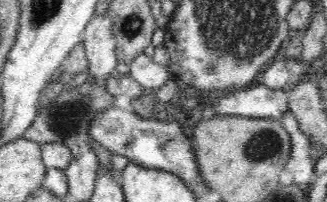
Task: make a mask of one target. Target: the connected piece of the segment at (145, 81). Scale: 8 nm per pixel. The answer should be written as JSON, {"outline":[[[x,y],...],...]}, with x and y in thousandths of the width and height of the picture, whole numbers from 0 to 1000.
{"outline":[[[443,262],[422,267],[394,332],[394,371],[456,455],[483,455],[508,396],[526,381],[514,327],[489,327],[468,302],[465,277],[450,277]]]}

